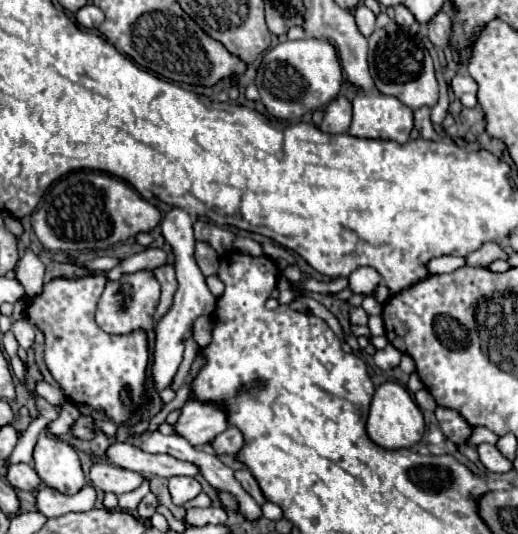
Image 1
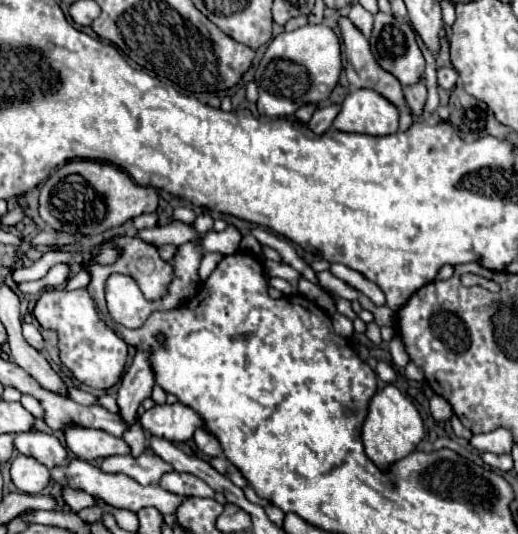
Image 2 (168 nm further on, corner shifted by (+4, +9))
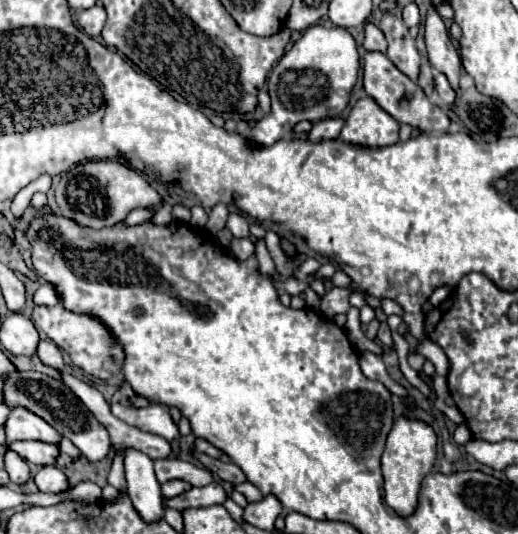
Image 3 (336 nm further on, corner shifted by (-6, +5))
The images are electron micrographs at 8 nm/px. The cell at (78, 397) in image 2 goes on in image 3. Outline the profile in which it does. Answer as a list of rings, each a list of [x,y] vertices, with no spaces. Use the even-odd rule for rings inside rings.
[[[112,404],[112,414],[118,416],[120,420],[124,420],[126,424],[140,428],[142,432],[158,434],[158,436],[166,438],[168,442],[172,442],[180,436],[168,410],[160,404],[150,404],[146,408],[130,408],[130,406],[122,406],[122,404]]]

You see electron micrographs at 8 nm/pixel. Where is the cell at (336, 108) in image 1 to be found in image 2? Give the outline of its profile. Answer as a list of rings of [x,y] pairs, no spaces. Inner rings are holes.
[[[338,104],[320,106],[320,108],[314,112],[312,120],[308,122],[310,130],[312,130],[312,132],[316,132],[316,134],[324,134],[324,132],[326,132],[326,130],[332,126],[334,118],[338,116],[338,112],[340,112],[340,106],[338,106]]]

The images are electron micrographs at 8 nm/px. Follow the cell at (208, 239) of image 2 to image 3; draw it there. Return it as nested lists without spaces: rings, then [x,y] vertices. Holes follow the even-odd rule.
[[[233,212],[229,214],[227,220],[227,228],[236,236],[236,238],[246,238],[250,232],[248,232],[248,218],[239,212]]]

